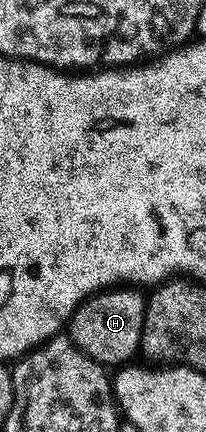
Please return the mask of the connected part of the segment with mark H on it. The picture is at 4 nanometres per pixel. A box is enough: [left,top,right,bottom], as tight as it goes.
[67,290,146,366]

